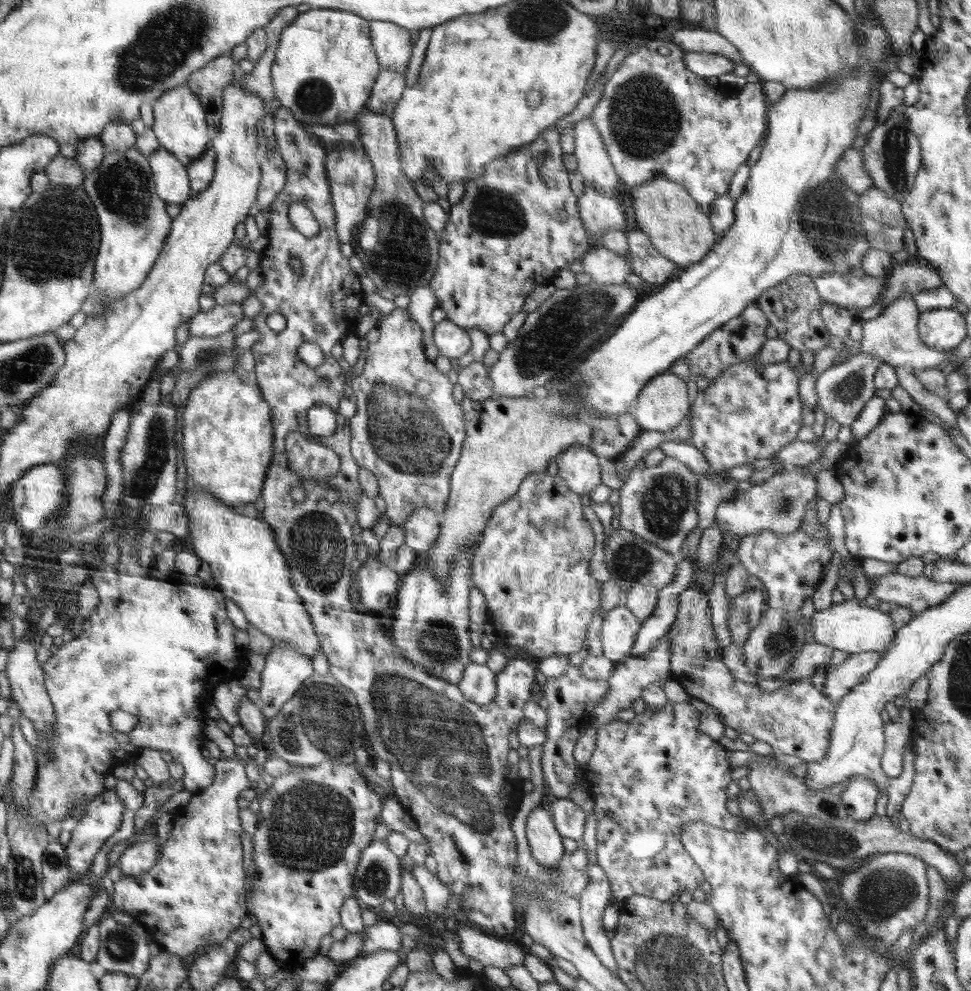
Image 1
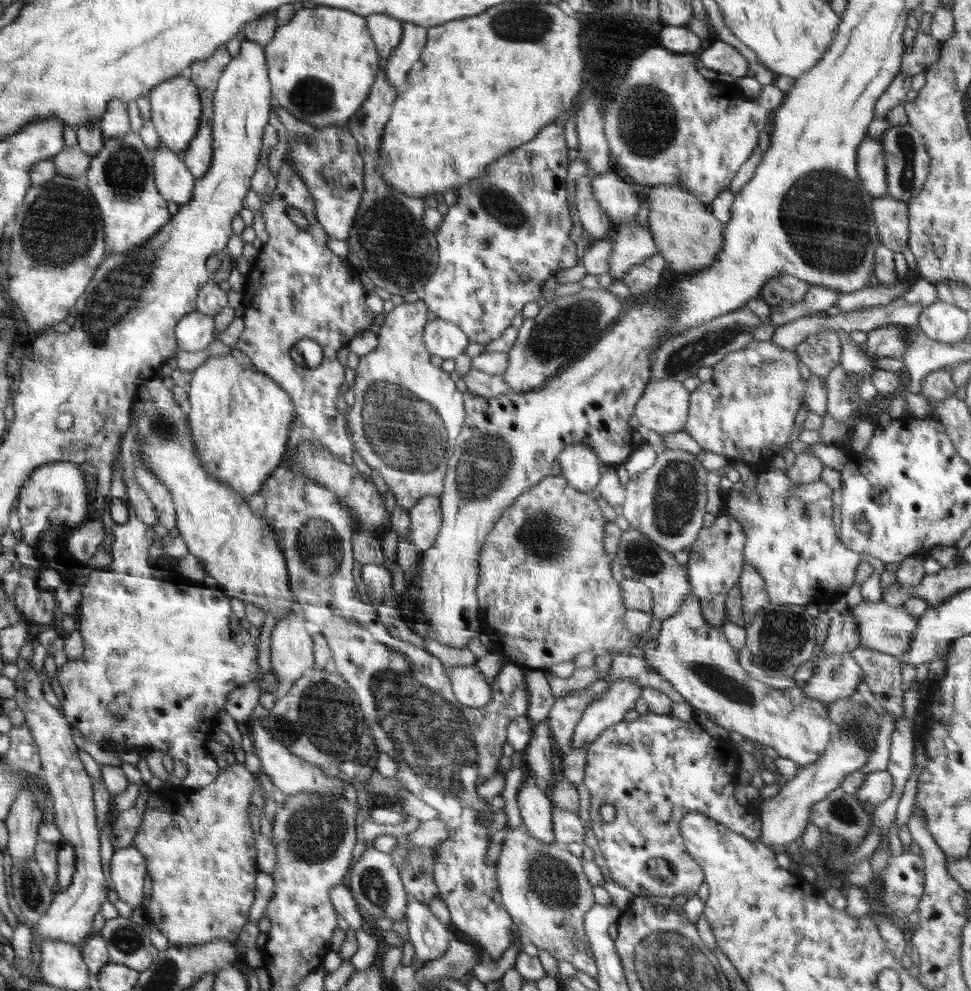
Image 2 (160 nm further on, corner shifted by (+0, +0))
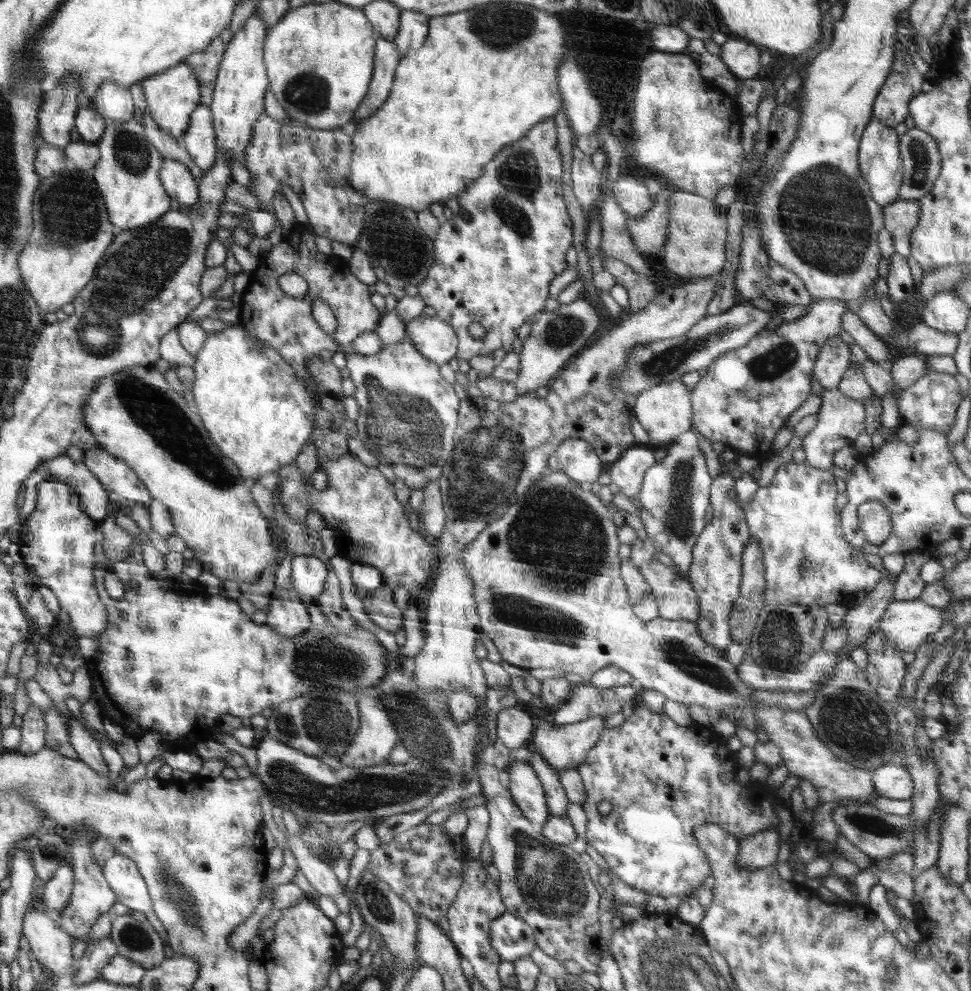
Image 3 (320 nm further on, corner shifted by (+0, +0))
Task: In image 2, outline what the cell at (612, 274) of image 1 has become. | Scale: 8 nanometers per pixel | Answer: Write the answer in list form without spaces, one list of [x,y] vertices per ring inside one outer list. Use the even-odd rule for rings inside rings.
[[[633,221],[620,224],[618,228],[612,255],[608,259],[608,273],[612,275],[614,282],[620,281],[621,276],[632,266],[644,263],[648,257],[658,253],[647,225],[640,226]]]

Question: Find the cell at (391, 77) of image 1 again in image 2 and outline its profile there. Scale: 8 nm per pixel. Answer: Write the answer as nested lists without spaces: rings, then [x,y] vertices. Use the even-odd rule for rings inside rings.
[[[408,21],[403,22],[402,38],[384,65],[387,77],[396,90],[407,78],[412,65],[419,59],[427,41],[427,29]]]

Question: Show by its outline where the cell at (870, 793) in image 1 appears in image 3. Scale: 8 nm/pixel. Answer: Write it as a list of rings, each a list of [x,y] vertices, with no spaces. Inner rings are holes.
[[[898,762],[885,764],[873,771],[873,785],[878,796],[909,800],[915,786],[906,766]]]

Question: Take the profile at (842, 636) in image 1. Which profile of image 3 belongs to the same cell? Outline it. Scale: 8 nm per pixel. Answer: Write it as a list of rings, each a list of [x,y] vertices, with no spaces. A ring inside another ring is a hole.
[[[920,599],[894,600],[884,611],[878,630],[897,651],[916,652],[943,625],[943,610]]]

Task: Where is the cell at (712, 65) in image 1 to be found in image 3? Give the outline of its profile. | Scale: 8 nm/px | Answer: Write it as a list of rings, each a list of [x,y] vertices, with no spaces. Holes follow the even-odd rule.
[[[728,39],[718,56],[729,71],[740,79],[759,77],[761,48],[746,39]]]

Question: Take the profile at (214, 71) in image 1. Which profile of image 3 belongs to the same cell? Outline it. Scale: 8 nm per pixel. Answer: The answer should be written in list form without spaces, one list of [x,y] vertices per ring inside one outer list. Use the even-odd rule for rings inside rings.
[[[216,38],[208,48],[200,52],[193,52],[185,60],[185,63],[192,67],[197,76],[202,105],[209,106],[212,102],[217,72],[225,50],[225,42],[221,38]]]

